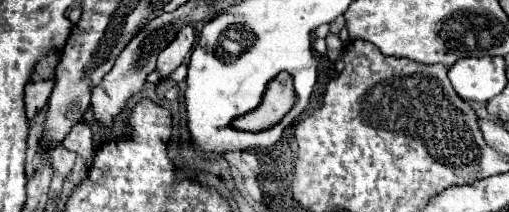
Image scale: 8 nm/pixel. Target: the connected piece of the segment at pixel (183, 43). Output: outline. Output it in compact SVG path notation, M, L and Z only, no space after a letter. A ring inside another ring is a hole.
M187 26L185 30L181 30L177 34L177 38L159 54L159 60L157 60L157 72L161 74L161 78L169 78L177 66L183 64L185 56L189 54L189 50L193 48L193 42L195 42L195 32L193 32L193 26Z

